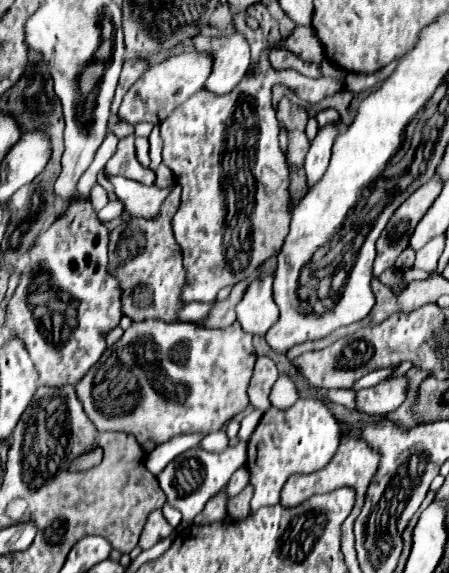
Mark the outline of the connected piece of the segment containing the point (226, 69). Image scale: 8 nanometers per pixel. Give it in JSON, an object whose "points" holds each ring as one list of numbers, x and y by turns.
{"points":[[238,32,208,38,218,38,218,44,214,48,214,66,206,80,206,90,214,94,228,94,250,68,250,46]]}

